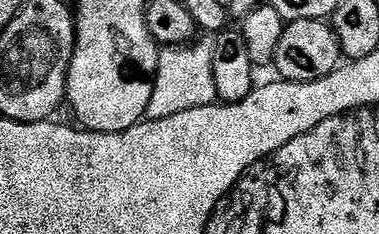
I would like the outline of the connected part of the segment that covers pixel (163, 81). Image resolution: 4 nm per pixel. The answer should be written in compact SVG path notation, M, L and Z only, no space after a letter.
M208 40L199 41L188 45L170 45L160 50L154 90L145 113L148 120L171 119L171 115L183 115L183 111L207 107L217 101L215 70L211 67L213 47Z

